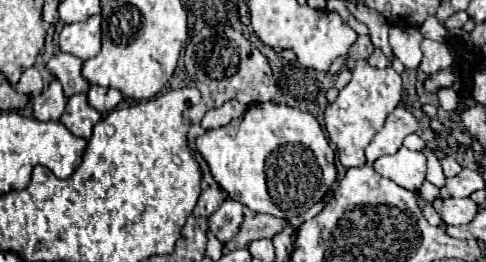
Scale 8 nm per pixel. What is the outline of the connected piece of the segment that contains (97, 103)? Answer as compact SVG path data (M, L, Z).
M91 86L87 92L87 102L97 112L111 112L119 102L123 100L119 90L103 88L103 86Z

